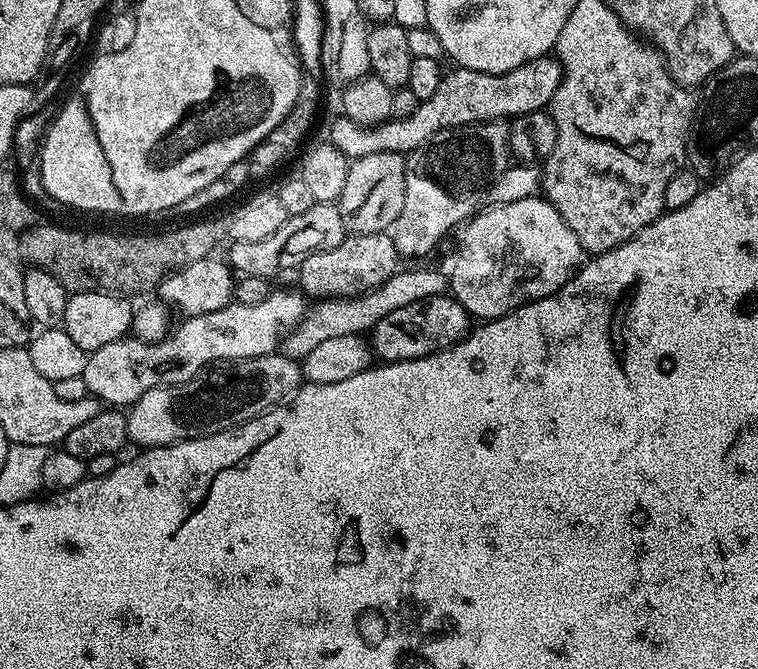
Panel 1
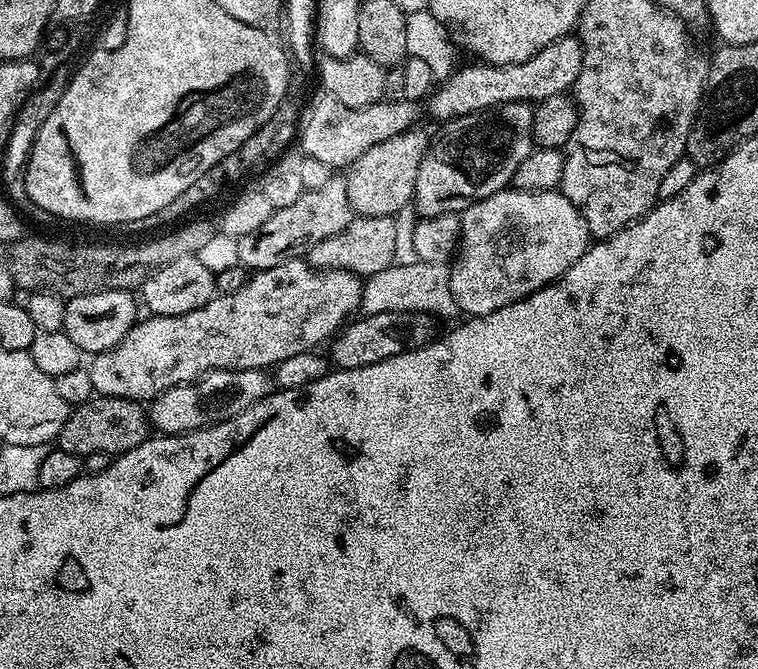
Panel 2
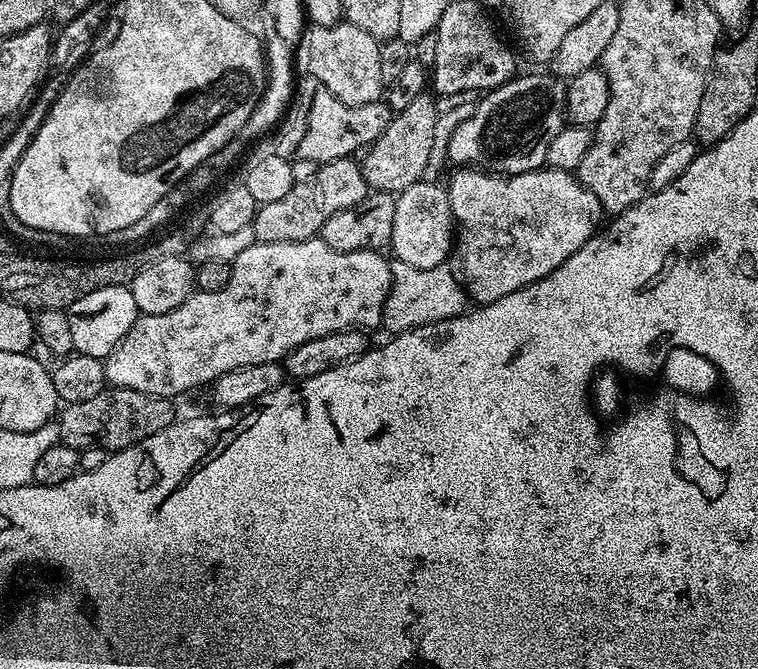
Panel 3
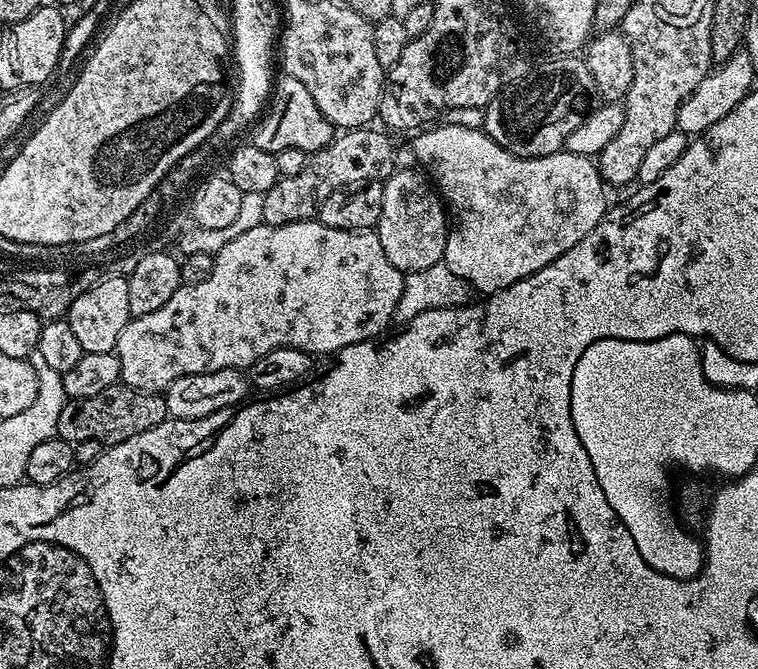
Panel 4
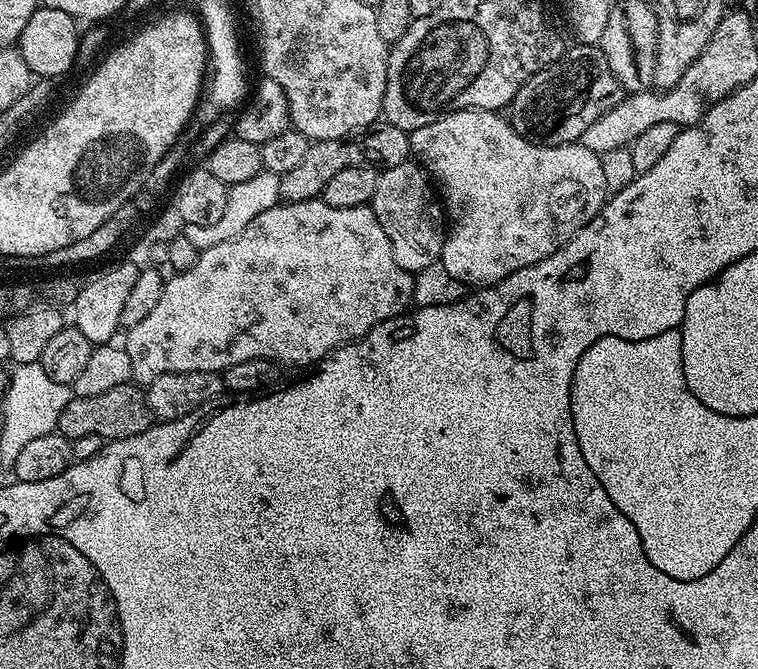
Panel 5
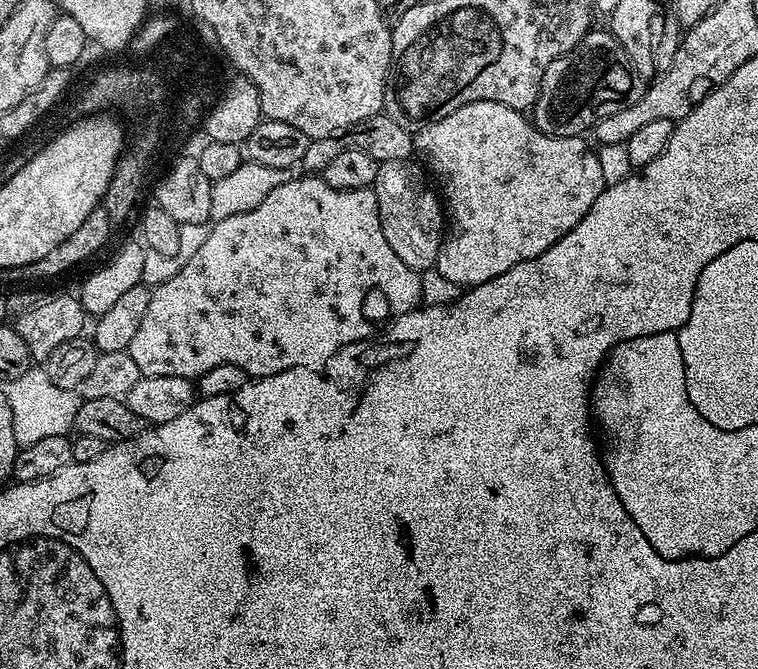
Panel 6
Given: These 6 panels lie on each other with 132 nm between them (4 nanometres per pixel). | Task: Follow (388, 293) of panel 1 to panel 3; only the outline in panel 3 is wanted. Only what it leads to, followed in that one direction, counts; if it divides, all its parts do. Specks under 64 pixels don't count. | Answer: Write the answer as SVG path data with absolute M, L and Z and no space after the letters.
M393 259L391 266L390 294L386 294L386 302L382 306L382 324L385 329L389 328L389 333L409 332L418 326L437 324L446 318L463 316L469 307L468 294L458 278L454 278L447 263L430 266L430 270L422 270L418 266L406 266L406 262Z

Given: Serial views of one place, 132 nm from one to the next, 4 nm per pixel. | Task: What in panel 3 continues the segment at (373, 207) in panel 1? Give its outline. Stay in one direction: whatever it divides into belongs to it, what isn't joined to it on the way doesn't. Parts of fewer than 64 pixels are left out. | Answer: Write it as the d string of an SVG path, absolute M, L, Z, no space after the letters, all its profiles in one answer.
M431 95L416 96L401 112L393 115L390 126L363 153L362 167L369 189L398 194L406 186L414 186L425 175L432 147L436 144L436 104Z

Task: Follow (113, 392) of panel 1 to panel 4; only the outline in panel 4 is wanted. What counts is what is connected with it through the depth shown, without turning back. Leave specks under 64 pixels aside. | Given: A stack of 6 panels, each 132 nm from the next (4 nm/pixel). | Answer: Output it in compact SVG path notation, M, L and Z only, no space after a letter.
M319 218L290 222L286 226L259 224L242 234L238 234L238 238L233 238L232 241L226 242L226 246L222 246L222 250L217 252L213 259L212 269L206 282L181 284L178 290L174 290L174 294L170 297L170 302L166 302L166 306L153 310L150 314L142 314L129 319L128 324L122 330L122 334L118 334L118 342L114 349L120 367L120 383L139 392L162 394L170 386L170 382L178 382L178 378L182 378L186 374L202 374L203 372L226 370L227 368L246 370L258 358L262 358L262 354L270 354L270 350L297 348L309 354L317 354L316 352L335 354L354 342L375 340L389 327L389 325L387 326L388 323L393 323L398 298L402 298L404 277L405 273L395 268L390 262L390 258L386 258L386 250L382 250L382 242L375 231L338 230L326 226Z

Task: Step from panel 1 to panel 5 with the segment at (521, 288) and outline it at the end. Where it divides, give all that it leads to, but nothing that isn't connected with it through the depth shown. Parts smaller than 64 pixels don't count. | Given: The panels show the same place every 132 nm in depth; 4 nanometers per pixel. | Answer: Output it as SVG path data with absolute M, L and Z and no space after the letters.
M467 108L461 112L446 114L434 122L430 122L430 126L418 126L418 130L411 132L408 138L412 147L411 155L419 161L424 171L434 181L435 187L442 197L443 207L446 209L448 225L444 245L442 246L442 254L438 262L446 270L446 274L458 278L458 282L462 282L466 286L496 284L499 280L504 280L510 274L514 274L526 266L534 266L534 262L542 262L542 258L554 254L577 230L584 227L589 220L593 220L610 195L606 186L606 178L602 175L602 162L600 161L599 152L586 150L586 146L579 142L559 144L558 146L531 144L529 140L522 138L512 129L511 123L505 117L503 120L500 116L503 115L496 112L482 112L479 108Z

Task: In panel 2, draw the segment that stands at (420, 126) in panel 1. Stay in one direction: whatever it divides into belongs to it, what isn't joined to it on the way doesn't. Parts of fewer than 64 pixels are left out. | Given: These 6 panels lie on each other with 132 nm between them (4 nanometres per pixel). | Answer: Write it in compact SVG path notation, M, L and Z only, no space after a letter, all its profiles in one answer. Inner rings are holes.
M569 34L550 42L550 46L538 50L538 54L534 54L534 58L526 58L526 62L470 62L472 64L466 68L457 67L449 75L453 76L427 97L428 112L436 122L443 122L475 112L487 112L489 108L497 108L506 102L539 102L565 95L569 90L575 89L576 79L582 70L583 53L584 45L580 43L579 35ZM320 94L317 100L303 105L298 125L298 148L304 156L318 158L318 162L326 162L333 170L346 170L366 150L378 146L378 142L386 142L386 138L401 136L417 127L420 116L415 100L379 100L377 104L351 108L331 94Z

